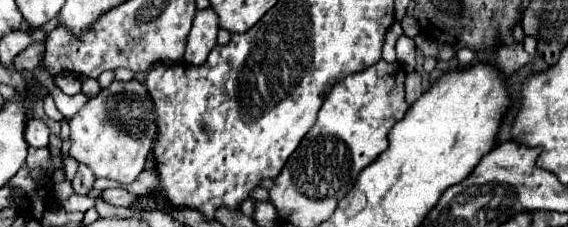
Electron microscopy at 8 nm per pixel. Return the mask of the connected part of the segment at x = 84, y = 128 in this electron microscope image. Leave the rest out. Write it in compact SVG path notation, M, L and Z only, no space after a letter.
M113 81L97 97L89 99L83 109L71 119L69 155L87 165L95 177L105 177L117 183L133 183L143 171L153 141L157 137L155 109L147 89L139 81Z

